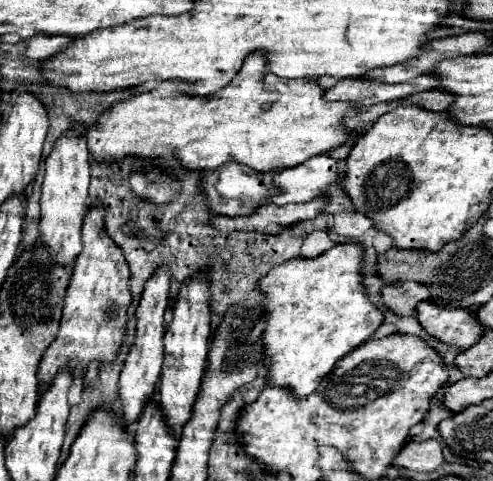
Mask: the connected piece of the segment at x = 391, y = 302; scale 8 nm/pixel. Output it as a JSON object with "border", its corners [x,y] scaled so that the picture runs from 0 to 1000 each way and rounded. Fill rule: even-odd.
{"border":[[[807,586],[775,599],[779,632],[807,657],[844,657],[844,636],[872,620],[872,599],[848,586]]]}

